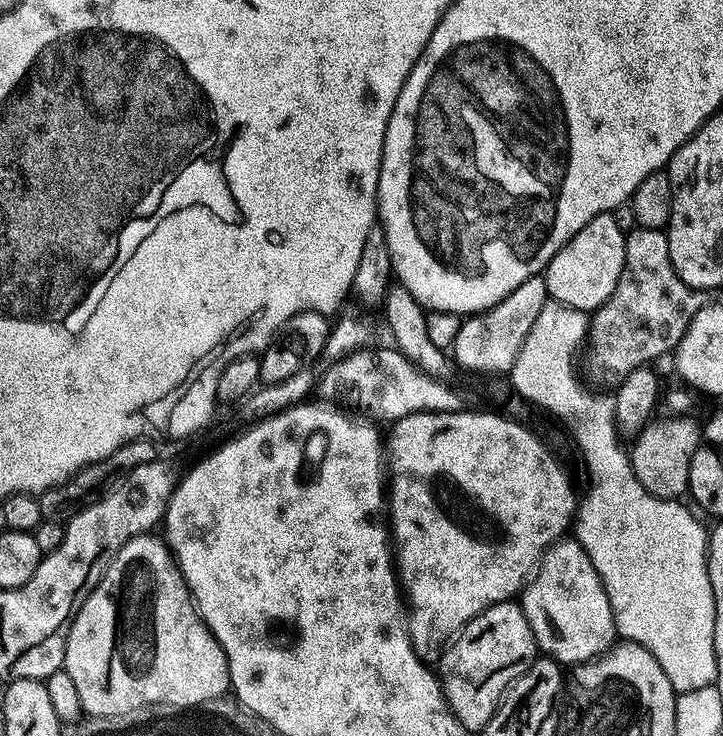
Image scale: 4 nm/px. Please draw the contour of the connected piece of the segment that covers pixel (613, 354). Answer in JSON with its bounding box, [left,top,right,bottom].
[583,226,706,385]

